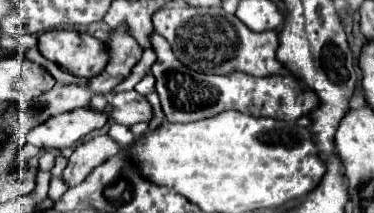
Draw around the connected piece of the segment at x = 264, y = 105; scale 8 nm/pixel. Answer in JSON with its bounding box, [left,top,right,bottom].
[150,34,318,122]

